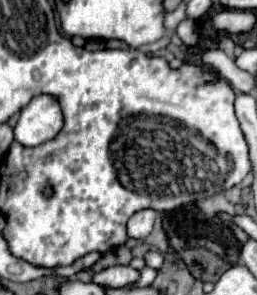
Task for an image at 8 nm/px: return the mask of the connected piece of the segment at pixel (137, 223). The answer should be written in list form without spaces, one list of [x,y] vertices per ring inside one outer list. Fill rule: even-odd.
[[[146,208],[146,210],[138,210],[130,220],[128,220],[128,236],[134,240],[144,240],[150,232],[152,226],[156,222],[156,212]]]

